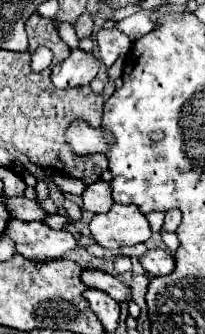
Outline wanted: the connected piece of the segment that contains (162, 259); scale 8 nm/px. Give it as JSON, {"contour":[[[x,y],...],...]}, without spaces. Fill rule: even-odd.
{"contour":[[[148,250],[140,256],[140,264],[150,276],[166,276],[176,268],[174,256],[168,250]]]}

